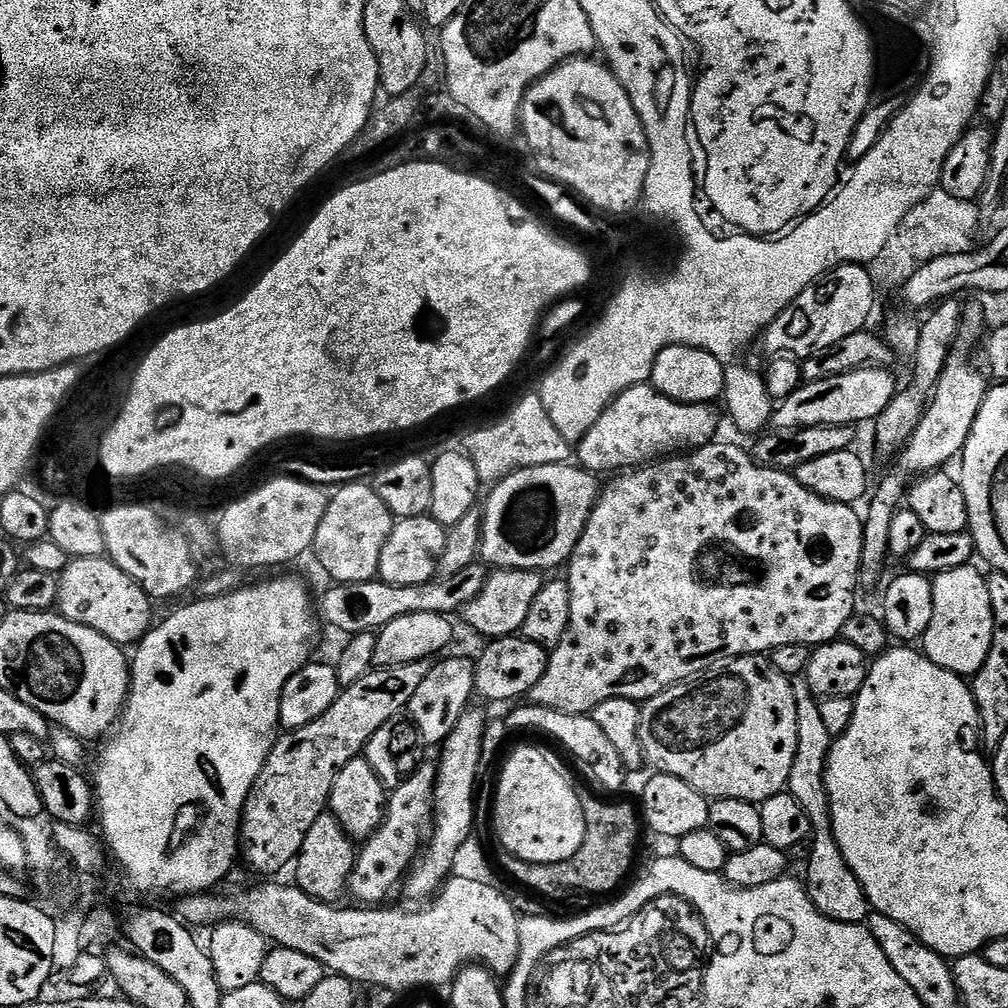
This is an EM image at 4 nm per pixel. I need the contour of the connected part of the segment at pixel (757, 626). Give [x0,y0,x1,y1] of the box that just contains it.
[530,442,864,716]

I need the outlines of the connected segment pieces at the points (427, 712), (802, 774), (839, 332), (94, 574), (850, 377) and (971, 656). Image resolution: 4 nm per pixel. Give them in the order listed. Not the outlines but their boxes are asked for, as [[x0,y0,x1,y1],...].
[[407,656,476,745],[787,677,870,924],[762,264,878,358],[55,556,154,646],[771,367,898,434],[922,563,996,678]]

